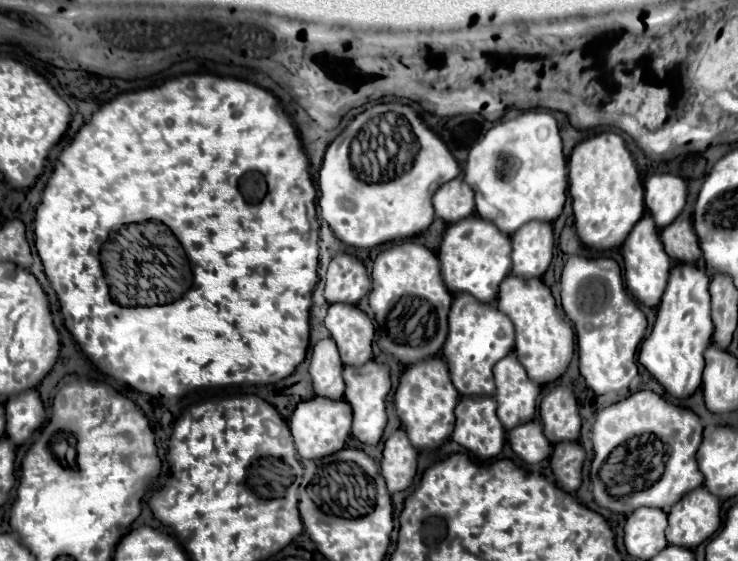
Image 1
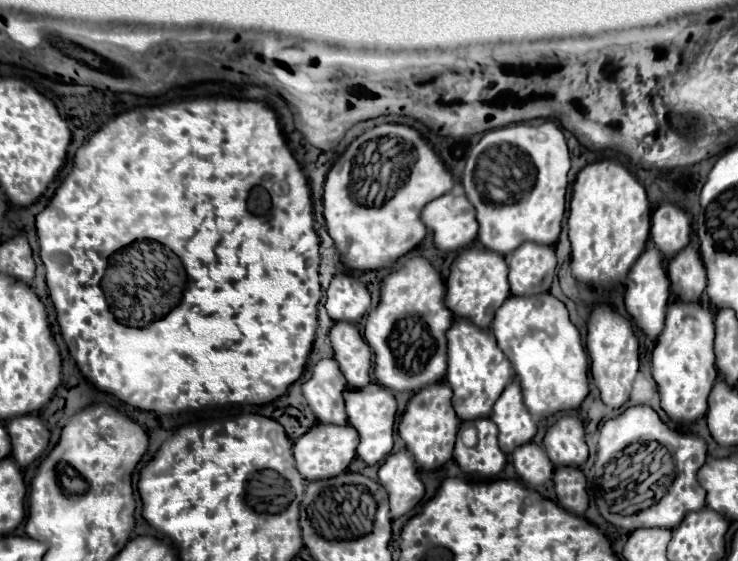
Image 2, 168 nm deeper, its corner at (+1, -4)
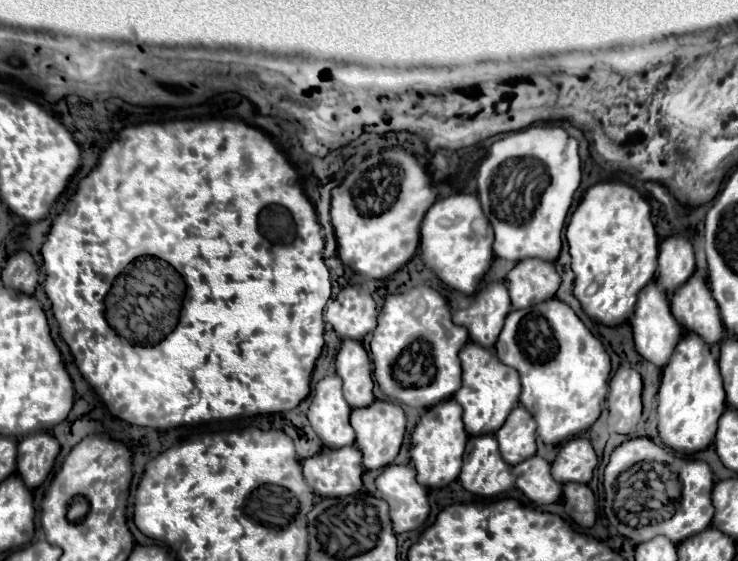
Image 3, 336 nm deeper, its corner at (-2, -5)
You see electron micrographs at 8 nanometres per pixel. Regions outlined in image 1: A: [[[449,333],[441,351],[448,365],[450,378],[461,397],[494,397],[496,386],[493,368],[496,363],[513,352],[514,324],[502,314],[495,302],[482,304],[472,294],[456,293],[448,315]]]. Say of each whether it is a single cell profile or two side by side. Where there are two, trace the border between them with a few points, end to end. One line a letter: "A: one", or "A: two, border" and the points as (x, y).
A: one

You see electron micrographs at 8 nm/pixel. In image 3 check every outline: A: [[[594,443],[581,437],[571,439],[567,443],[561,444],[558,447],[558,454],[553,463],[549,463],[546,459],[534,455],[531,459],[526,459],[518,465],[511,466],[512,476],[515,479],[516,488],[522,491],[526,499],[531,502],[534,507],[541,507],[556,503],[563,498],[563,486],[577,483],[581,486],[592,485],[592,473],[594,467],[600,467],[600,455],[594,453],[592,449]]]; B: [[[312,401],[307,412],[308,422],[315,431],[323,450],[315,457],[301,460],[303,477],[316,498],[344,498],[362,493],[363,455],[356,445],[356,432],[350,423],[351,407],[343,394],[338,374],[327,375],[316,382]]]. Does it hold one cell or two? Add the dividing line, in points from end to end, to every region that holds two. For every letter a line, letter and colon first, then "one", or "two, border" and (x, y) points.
A: two, border (551, 463), (551, 476), (562, 486)
B: two, border (355, 445), (339, 448), (323, 450)

